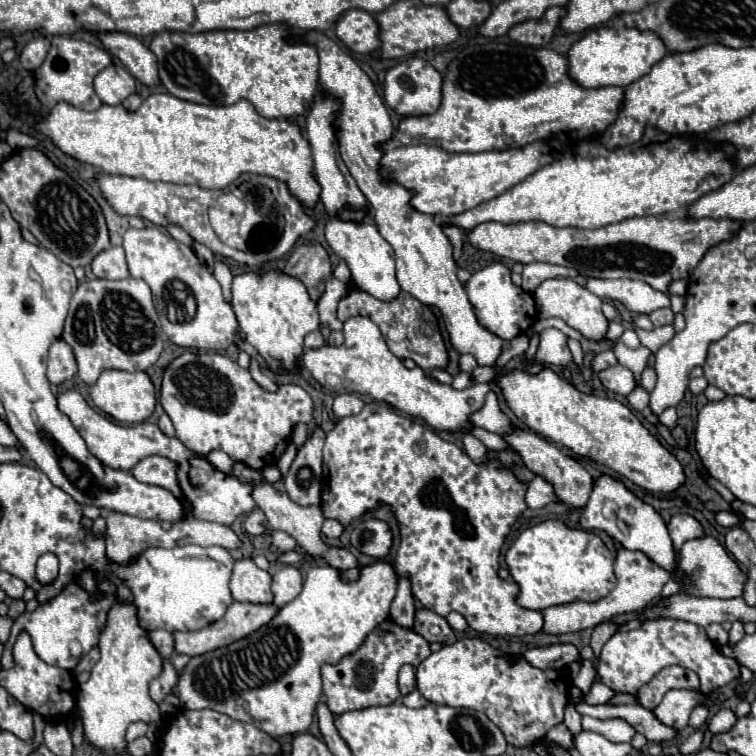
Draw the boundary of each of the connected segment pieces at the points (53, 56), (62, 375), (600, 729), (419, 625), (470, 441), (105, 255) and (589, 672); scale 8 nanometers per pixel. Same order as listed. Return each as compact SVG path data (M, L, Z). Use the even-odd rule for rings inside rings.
M53 36L51 38L51 50L47 52L45 62L35 70L35 96L39 98L41 106L45 110L51 110L55 104L59 102L67 102L79 110L99 110L103 104L101 100L95 96L93 90L93 78L107 66L111 66L111 56L85 42L85 40L77 40L71 36Z
M59 338L49 348L49 360L47 360L47 378L51 384L61 384L63 380L69 380L77 374L77 362L71 346Z
M583 716L583 730L597 732L597 734L605 736L609 742L631 742L631 738L635 736L635 730L619 718L597 720L591 716Z
M421 608L421 610L417 610L415 620L417 622L415 622L413 630L417 634L423 634L423 638L427 638L427 642L441 642L441 644L455 642L453 630L451 630L451 638L449 638L449 624L443 616L439 616L427 608Z
M465 434L463 436L463 446L465 446L465 452L475 458L475 462L483 462L483 458L487 458L487 448L471 434Z
M111 246L103 252L99 252L91 262L91 270L97 278L109 278L109 280L127 278L129 270L127 270L123 248L121 246Z
M583 660L583 666L581 666L581 672L575 676L573 684L581 690L581 696L585 696L593 684L593 674L595 674L595 668L593 668L593 662L589 660Z

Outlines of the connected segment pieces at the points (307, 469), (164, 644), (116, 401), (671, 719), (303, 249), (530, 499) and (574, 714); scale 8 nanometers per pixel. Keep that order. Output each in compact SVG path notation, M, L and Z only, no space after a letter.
M315 428L305 444L297 450L297 456L283 478L289 498L297 504L309 506L321 502L321 448L325 442L325 432Z
M153 630L153 632L149 632L149 640L153 642L153 646L157 648L157 652L163 658L171 658L171 654L175 652L175 638L167 630Z
M105 370L99 380L89 386L89 396L93 400L93 404L109 414L111 418L125 422L125 424L135 424L135 422L143 422L147 420L153 410L155 410L155 388L149 380L149 376L145 372L123 372L123 370Z
M669 690L661 704L653 710L655 718L675 730L683 730L687 726L689 714L695 706L703 704L705 696L701 692L691 692L691 690Z
M319 242L297 246L291 252L283 270L291 276L297 276L307 286L313 300L317 300L323 294L323 286L333 274L329 254Z
M535 476L527 488L527 494L525 494L525 502L529 508L543 508L545 504L553 502L557 496L555 496L555 490L553 490L553 484L547 482L543 476Z
M567 704L567 710L565 710L565 726L569 728L569 732L573 734L573 736L577 736L579 732L581 732L581 716L579 716L579 712L575 710L575 706L573 704Z

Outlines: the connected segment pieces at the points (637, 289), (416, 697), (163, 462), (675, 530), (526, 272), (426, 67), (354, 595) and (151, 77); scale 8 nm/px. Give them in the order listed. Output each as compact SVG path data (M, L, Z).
M589 278L587 290L597 294L599 298L607 298L623 304L627 310L637 314L649 314L651 310L669 306L669 296L659 294L651 286L639 280L603 280Z
M413 690L411 694L407 694L407 696L403 698L403 704L409 706L409 708L423 708L423 706L427 706L429 702L427 702L417 690Z
M147 456L147 458L143 458L131 470L131 474L139 482L167 488L177 498L183 496L183 492L179 488L179 480L177 480L177 464L173 460L169 460L169 458L165 458L165 456Z
M677 514L669 522L669 534L671 534L675 550L679 552L679 548L681 548L683 542L687 542L691 538L703 536L703 528L701 528L701 524L695 518L691 518L687 514Z
M531 262L523 268L523 290L527 292L533 292L543 280L547 278L559 278L559 276L565 276L565 278L575 278L577 276L577 270L571 270L571 268L565 268L565 266L551 266L551 264L543 264L543 262Z
M407 58L393 66L383 84L385 104L399 116L427 116L433 114L441 104L441 74L421 58Z
M375 560L373 564L359 568L357 580L343 580L341 570L333 566L313 566L307 576L301 594L283 606L279 614L259 628L257 632L241 638L229 646L213 652L193 656L189 664L179 672L177 696L185 710L215 710L229 718L259 726L263 732L277 738L279 734L305 732L313 722L313 712L321 696L319 668L329 662L339 662L345 654L355 652L365 636L389 616L389 606L397 592L397 574L389 562Z
M107 32L97 34L103 46L117 56L123 66L145 86L159 84L159 70L157 70L157 58L151 54L149 48L143 46L135 36L123 34L123 32Z

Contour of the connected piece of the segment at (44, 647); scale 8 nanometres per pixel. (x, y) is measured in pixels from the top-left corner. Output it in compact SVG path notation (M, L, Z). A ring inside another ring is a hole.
M101 580L99 588L105 592L105 598L91 602L89 594L77 582L71 582L65 586L65 590L61 594L39 604L37 610L25 612L23 616L16 618L11 628L9 642L4 645L3 658L1 658L3 669L9 670L15 664L13 662L13 644L17 640L17 634L27 630L27 634L33 640L33 650L43 662L47 662L51 666L59 666L63 670L73 670L77 666L79 658L83 654L87 654L93 646L97 646L99 634L105 626L107 610L115 602L115 586L111 580Z

